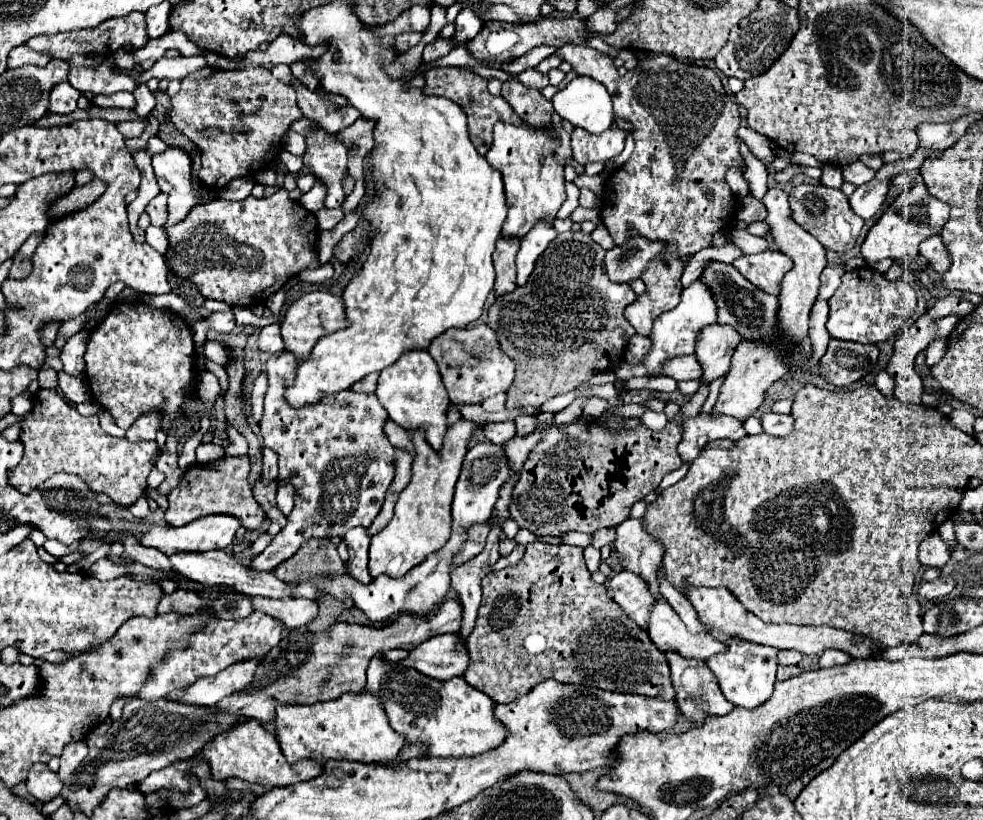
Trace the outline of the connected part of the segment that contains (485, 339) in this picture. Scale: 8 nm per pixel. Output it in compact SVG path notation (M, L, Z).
M474 325L468 329L450 329L442 337L434 339L428 347L428 353L436 361L442 383L454 405L472 405L482 403L482 399L506 391L514 381L514 363L502 353L494 331L488 325Z

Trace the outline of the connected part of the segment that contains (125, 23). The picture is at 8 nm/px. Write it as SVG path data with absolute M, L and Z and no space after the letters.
M130 13L128 17L114 17L110 21L104 21L102 25L94 27L94 29L80 29L74 33L58 33L58 35L50 35L50 37L36 37L34 41L28 41L26 45L36 49L36 51L48 51L52 57L56 59L68 59L74 53L116 53L120 49L126 51L136 51L142 49L148 43L148 33L146 33L146 21L142 13Z

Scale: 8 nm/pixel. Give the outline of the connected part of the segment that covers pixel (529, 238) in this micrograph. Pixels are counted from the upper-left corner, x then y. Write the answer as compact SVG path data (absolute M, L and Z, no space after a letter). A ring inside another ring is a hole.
M534 225L534 229L530 229L530 233L522 239L520 243L520 251L516 255L516 269L518 269L518 279L516 285L524 287L530 273L534 271L534 263L536 259L542 255L542 251L548 247L548 243L556 237L556 231L552 227L546 225Z

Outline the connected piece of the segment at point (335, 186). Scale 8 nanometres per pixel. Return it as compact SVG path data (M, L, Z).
M322 127L312 131L306 137L308 151L304 153L306 167L314 173L316 179L324 181L328 187L328 195L324 201L326 209L334 209L342 205L344 189L342 189L342 175L346 173L346 147L336 141L334 135L326 133Z

